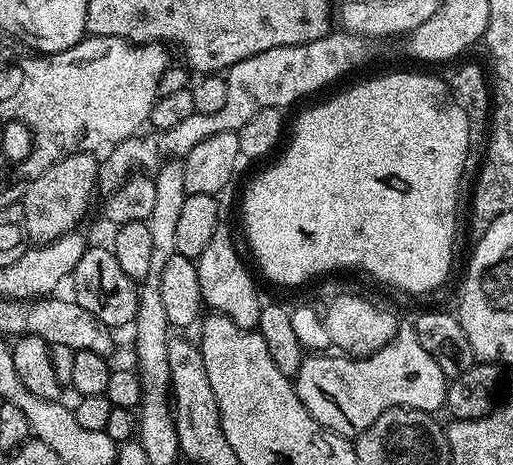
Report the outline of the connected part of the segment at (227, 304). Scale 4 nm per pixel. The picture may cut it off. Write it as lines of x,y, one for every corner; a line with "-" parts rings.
219,224
216,232
212,232
212,240
208,243
208,248
200,252
196,265
200,276
203,303
213,313
228,316
236,324
240,324
240,328
255,329
260,320
264,302
263,299
258,299
258,286
254,283
249,268
242,263
242,258
234,247
234,234
226,224

